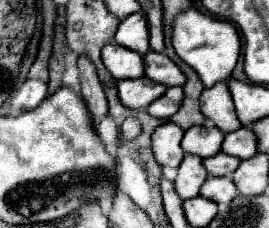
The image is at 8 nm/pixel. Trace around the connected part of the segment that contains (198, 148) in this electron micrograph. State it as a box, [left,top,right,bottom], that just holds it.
[181,125,225,159]

